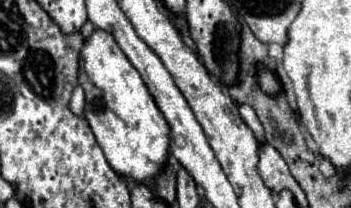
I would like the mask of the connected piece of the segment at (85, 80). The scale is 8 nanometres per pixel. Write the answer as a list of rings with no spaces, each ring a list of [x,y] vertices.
[[[95,29],[85,39],[80,52],[78,81],[86,96],[85,119],[109,165],[119,175],[133,177],[137,183],[161,173],[169,159],[169,125],[139,71],[119,49],[111,33]]]

